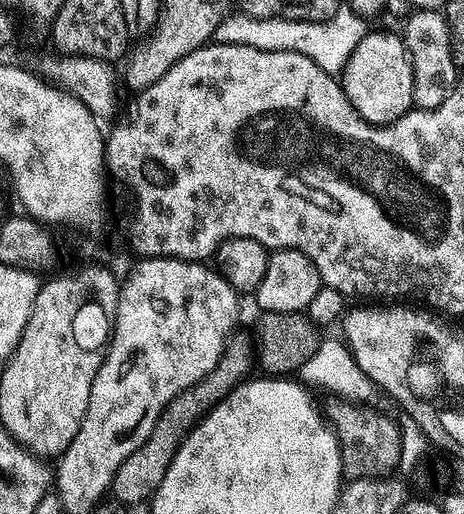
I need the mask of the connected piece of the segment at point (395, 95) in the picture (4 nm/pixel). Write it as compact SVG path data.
M384 30L365 33L364 38L358 40L358 48L350 52L350 60L346 60L338 81L358 116L365 118L372 126L389 126L413 109L412 65L399 33L387 34Z

